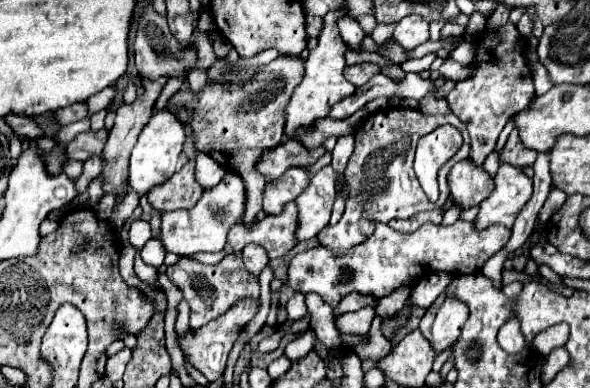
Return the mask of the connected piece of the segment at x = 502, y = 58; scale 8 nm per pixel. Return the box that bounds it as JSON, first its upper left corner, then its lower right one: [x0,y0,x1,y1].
[446,22,534,164]

